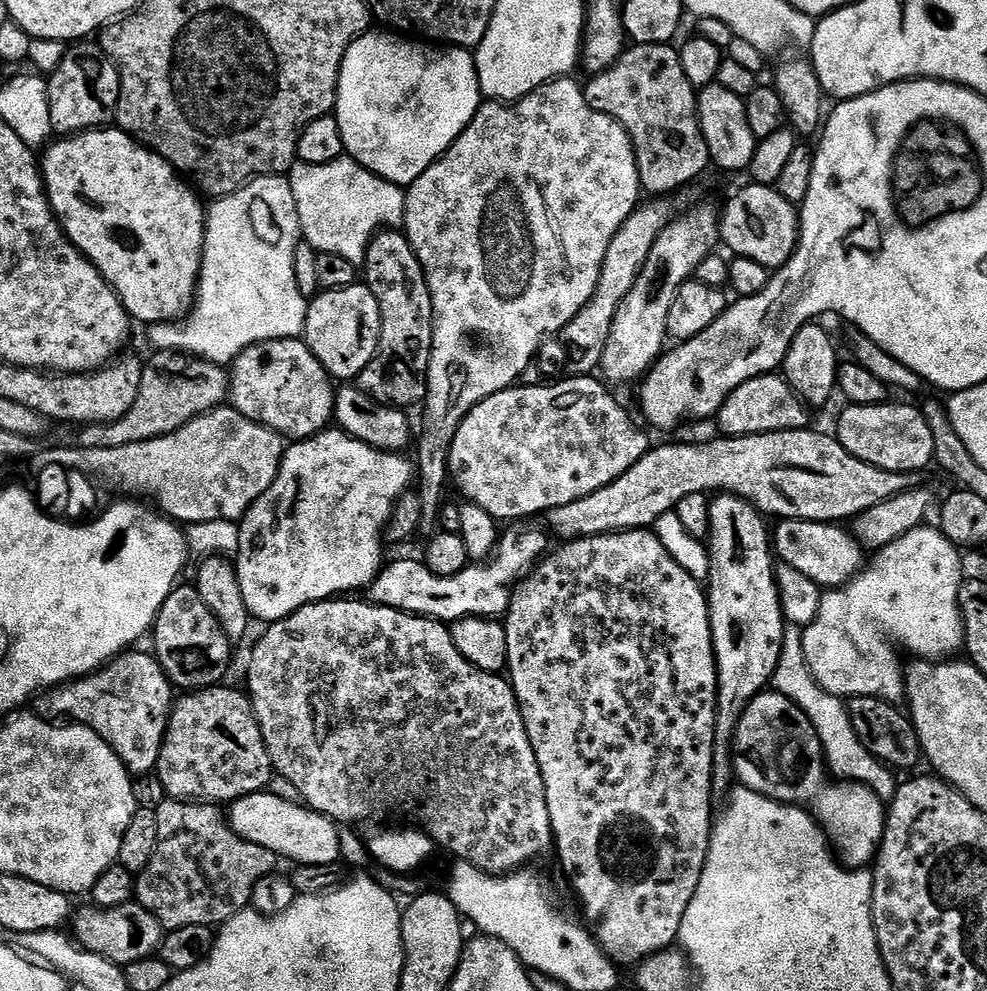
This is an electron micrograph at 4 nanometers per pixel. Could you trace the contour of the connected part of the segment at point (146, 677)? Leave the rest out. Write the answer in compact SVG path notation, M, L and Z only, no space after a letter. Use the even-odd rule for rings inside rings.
M125 650L114 660L108 661L103 668L98 668L88 676L80 676L76 680L68 680L65 684L57 684L55 688L41 691L35 697L35 715L43 716L53 722L68 721L81 724L94 734L98 734L118 754L118 758L128 769L136 774L148 774L158 762L158 754L164 745L164 732L168 729L168 714L174 703L174 685L160 666L155 655L137 650Z

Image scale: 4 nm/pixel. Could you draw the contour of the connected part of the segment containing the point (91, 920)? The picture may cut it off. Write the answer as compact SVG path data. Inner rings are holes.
M137 902L119 904L113 908L87 907L80 908L77 912L75 909L70 920L73 932L71 935L74 937L75 943L85 952L101 956L111 964L123 966L130 962L149 959L159 949L160 942L164 938L165 928L154 914L148 913Z

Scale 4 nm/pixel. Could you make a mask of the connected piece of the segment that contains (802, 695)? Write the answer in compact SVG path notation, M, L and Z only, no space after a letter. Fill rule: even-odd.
M785 627L782 654L778 658L778 666L772 676L771 687L793 700L804 711L806 718L810 718L814 730L820 735L820 744L824 748L824 755L833 777L867 784L868 787L877 789L884 798L890 798L895 794L898 780L892 777L895 775L888 765L881 764L870 754L870 750L866 750L866 746L862 746L862 742L858 742L858 736L854 734L854 728L850 726L845 701L827 692L812 676L802 650L802 632L799 627Z

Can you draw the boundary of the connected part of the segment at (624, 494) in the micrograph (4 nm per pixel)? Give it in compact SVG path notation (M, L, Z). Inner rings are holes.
M811 427L799 428L798 430L786 430L785 432L767 432L766 434L754 434L753 436L724 436L720 440L708 440L705 444L664 444L661 448L656 446L649 447L648 452L638 462L634 462L634 466L630 466L630 470L626 470L626 474L622 474L622 478L618 478L614 482L610 482L606 486L602 486L602 490L594 490L594 494L586 494L586 498L578 498L578 502L566 502L566 506L554 506L554 510L543 513L542 525L543 531L549 537L555 538L557 541L567 542L570 540L580 540L583 536L605 536L608 532L626 532L633 528L642 528L645 530L651 529L655 525L658 518L662 518L662 514L673 511L678 502L682 502L682 498L686 498L686 494L731 494L740 496L753 504L765 517L771 518L776 516L780 520L818 520L821 522L845 522L851 521L853 518L860 516L866 510L870 510L870 506L878 506L878 502L886 502L886 498L894 498L903 492L911 492L921 487L921 477L914 472L895 472L894 470L882 470L873 464L862 462L858 458L848 455L848 451L840 445L840 441L835 435L824 432L812 432Z

